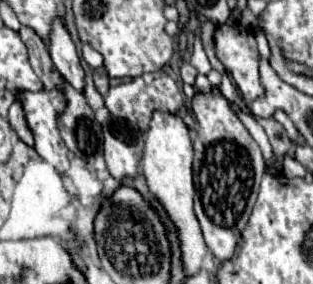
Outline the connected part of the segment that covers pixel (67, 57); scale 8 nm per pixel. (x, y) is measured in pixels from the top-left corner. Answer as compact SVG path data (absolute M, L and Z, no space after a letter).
M55 22L53 30L51 30L51 46L49 46L49 54L53 58L55 68L61 72L61 76L77 90L83 92L85 90L85 72L81 68L75 44L71 42L69 32L65 30L65 26L61 22Z

